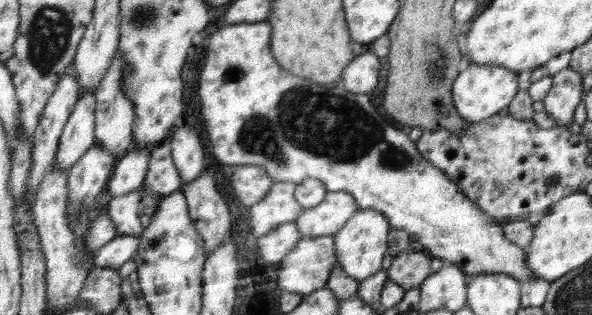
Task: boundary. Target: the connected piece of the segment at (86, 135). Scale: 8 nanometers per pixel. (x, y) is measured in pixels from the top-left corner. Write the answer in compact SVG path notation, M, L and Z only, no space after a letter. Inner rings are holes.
M83 93L75 104L75 110L65 124L59 141L56 165L65 171L95 143L95 93Z

